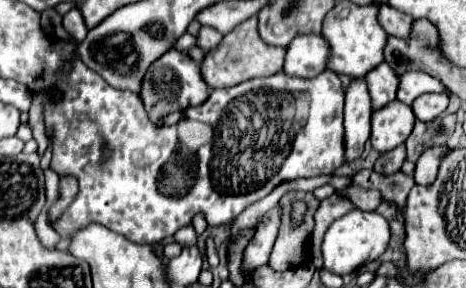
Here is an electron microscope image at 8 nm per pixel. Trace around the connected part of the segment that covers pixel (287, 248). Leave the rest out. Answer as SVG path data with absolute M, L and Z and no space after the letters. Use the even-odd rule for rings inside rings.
M289 191L281 197L279 205L281 205L281 225L279 225L279 235L269 261L273 261L271 267L297 269L307 265L307 261L311 259L309 249L311 249L311 233L315 227L313 215L319 207L319 201L311 191ZM295 199L303 199L309 205L305 223L299 229L291 227L291 203Z

